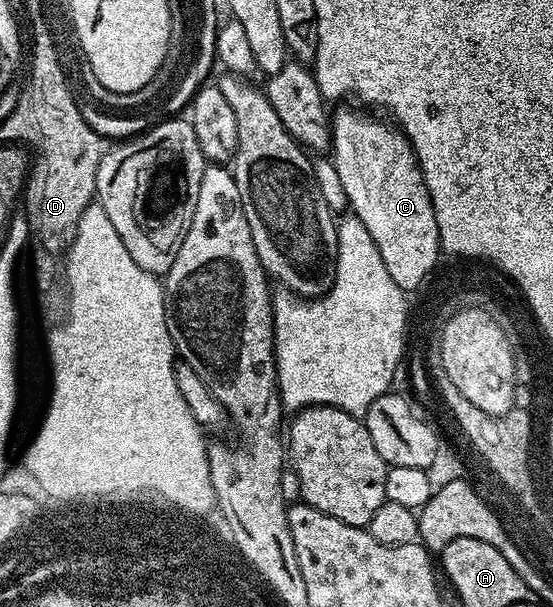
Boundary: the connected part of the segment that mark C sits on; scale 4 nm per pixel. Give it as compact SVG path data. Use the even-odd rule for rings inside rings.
M342 108L338 113L335 111L332 116L332 159L336 174L340 174L340 182L344 186L349 211L358 221L364 222L363 229L368 230L372 242L376 242L380 258L384 258L384 266L388 266L388 274L392 274L392 282L410 294L413 288L425 282L426 275L438 264L438 214L432 206L430 191L418 165L418 154L410 145L410 139L401 128L387 120L377 120L354 108Z

